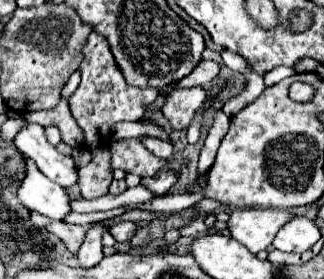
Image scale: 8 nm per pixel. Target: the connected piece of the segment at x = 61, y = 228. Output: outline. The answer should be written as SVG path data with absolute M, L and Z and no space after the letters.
M32 212L32 220L34 220L34 224L36 224L38 228L44 228L44 230L56 234L56 236L66 244L66 248L68 248L72 254L78 252L78 248L80 248L84 236L86 236L86 232L90 230L90 226L76 226L76 224L46 220L44 216L38 216L36 212Z

